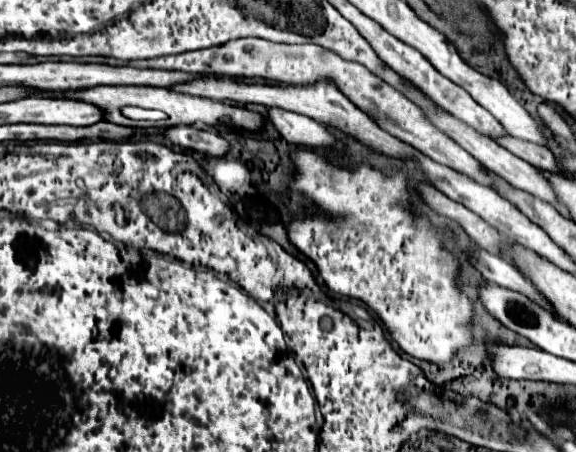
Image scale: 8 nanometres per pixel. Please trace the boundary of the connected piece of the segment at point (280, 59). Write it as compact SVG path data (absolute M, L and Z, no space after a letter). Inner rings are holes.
M235 39L227 41L223 45L195 51L195 53L183 53L183 57L161 57L155 61L133 61L135 69L163 69L163 71L185 71L185 73L227 73L237 77L265 77L271 81L283 81L283 83L303 83L303 81L315 81L315 77L335 77L339 81L339 89L353 101L361 111L375 117L377 125L385 131L389 131L393 137L413 145L423 155L431 157L433 161L451 167L479 185L485 185L489 189L495 187L495 177L471 155L467 153L459 143L455 143L447 133L437 129L427 115L409 101L403 93L393 89L389 83L379 79L375 73L365 69L363 65L355 61L347 61L333 53L331 49L323 49L321 45L285 45L285 43L273 43L267 39Z

